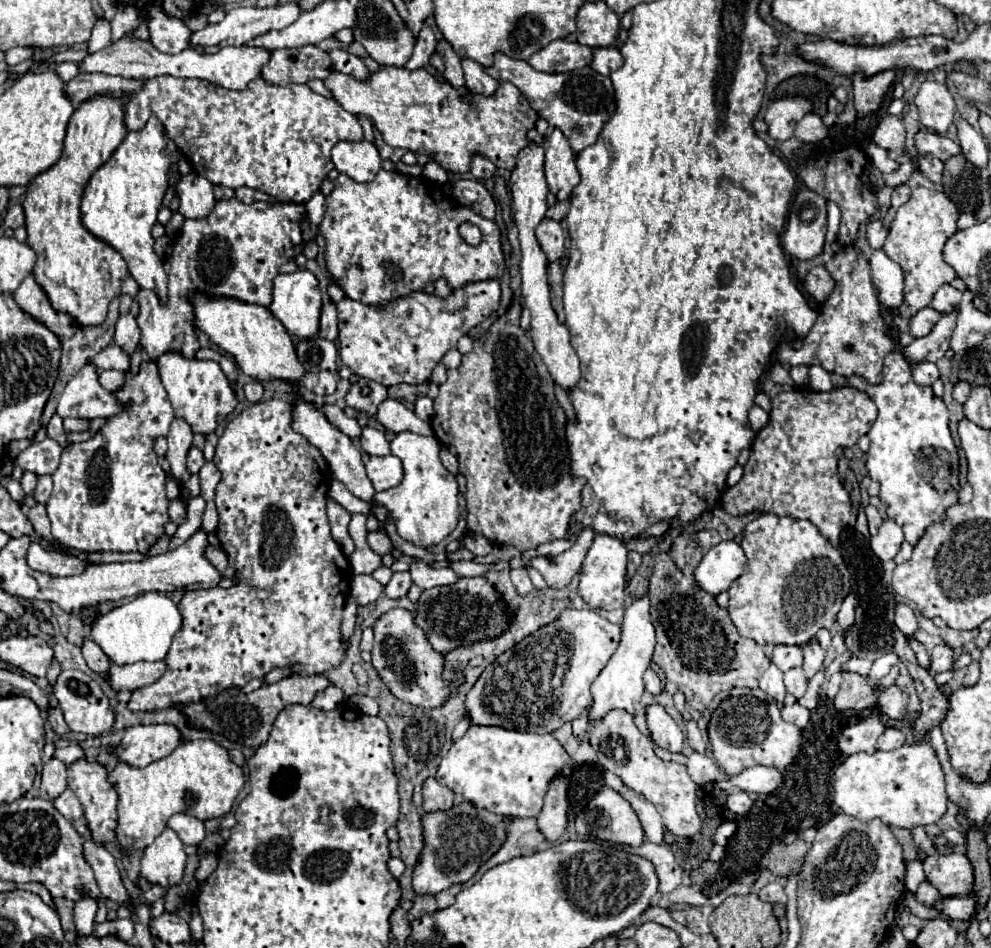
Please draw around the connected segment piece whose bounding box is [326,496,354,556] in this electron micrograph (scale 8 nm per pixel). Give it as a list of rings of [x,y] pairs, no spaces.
[[[330,496],[326,498],[326,508],[328,508],[328,520],[332,526],[332,536],[338,540],[342,546],[342,552],[350,556],[354,552],[354,542],[348,534],[348,522],[350,522],[350,512],[344,510],[338,502],[334,502]]]

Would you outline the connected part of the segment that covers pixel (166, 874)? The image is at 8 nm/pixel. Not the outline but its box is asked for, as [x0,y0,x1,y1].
[142,828,184,888]

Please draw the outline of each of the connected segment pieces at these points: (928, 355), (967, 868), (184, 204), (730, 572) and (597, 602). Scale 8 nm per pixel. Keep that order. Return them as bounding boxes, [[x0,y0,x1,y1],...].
[[902,312,956,364],[912,826,974,896],[176,172,216,218],[694,542,746,596],[578,534,628,610]]

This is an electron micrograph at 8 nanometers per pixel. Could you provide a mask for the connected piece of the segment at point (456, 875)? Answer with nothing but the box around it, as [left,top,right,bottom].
[412,800,510,896]

